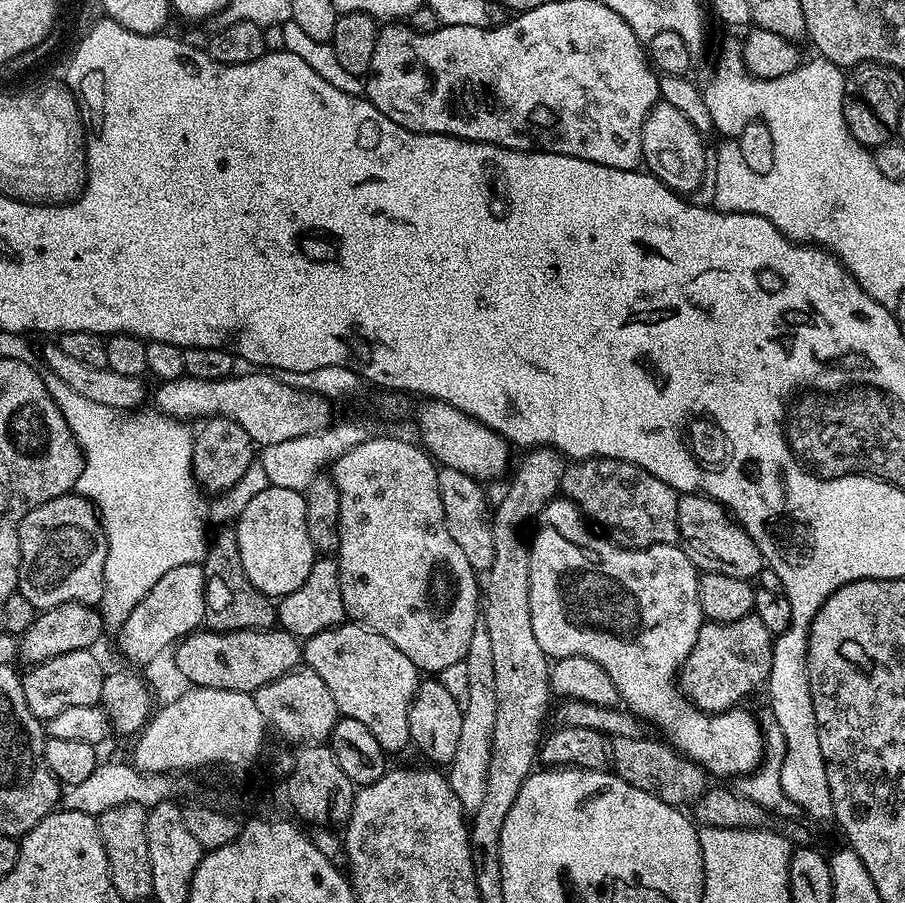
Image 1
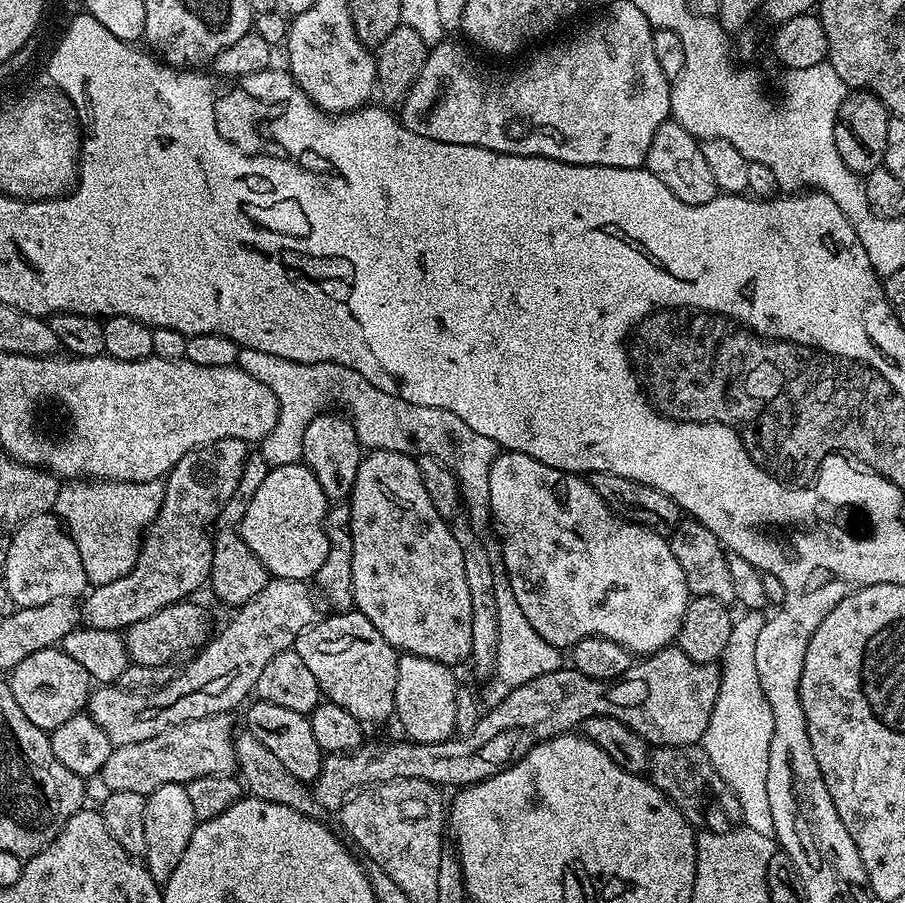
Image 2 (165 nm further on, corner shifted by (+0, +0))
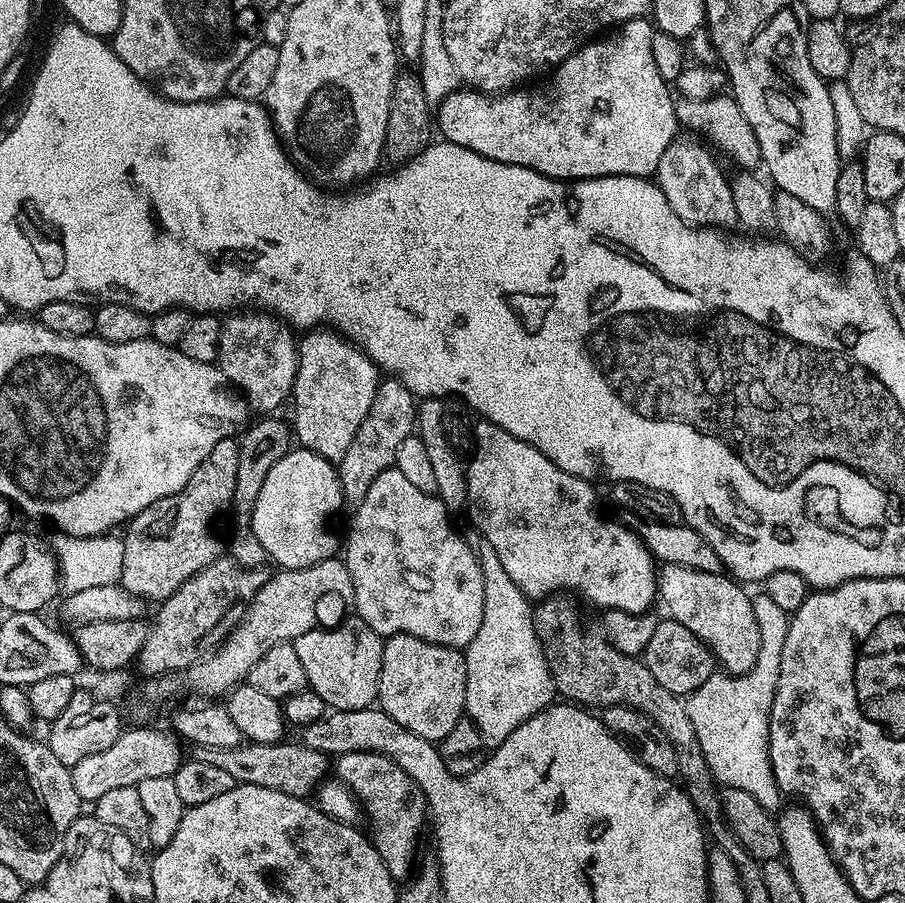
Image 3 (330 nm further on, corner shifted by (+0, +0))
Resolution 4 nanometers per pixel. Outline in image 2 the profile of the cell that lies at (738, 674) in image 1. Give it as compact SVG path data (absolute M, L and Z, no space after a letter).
M678 646L659 648L657 652L645 655L641 662L633 663L626 674L616 680L599 680L586 678L576 668L563 666L553 673L542 674L541 677L531 678L530 682L511 690L506 698L497 704L491 705L481 715L478 726L470 730L465 736L456 734L451 740L442 742L426 742L415 744L413 740L399 738L389 744L371 744L365 742L353 752L334 752L325 755L320 772L310 787L314 798L322 808L332 814L339 813L340 805L362 788L370 788L373 784L394 782L402 778L418 778L441 789L459 790L467 788L469 784L476 784L479 780L490 778L512 764L517 764L534 746L546 742L555 736L562 736L579 729L586 718L595 716L609 716L618 718L618 722L626 722L634 734L638 734L649 746L665 748L666 746L686 746L687 744L700 744L706 734L706 726L710 722L710 714L714 710L714 702L718 698L720 689L721 669L716 664L695 664Z

